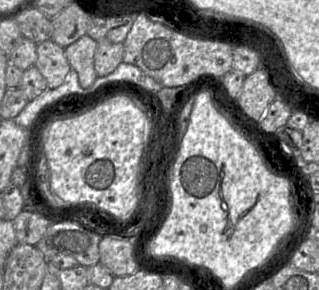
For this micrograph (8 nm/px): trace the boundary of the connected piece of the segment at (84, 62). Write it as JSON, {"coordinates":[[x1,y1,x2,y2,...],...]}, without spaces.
{"coordinates":[[87,34,65,48,65,56,70,67,78,74,78,81,82,88,89,88,97,79,94,69,94,55,97,41]]}

